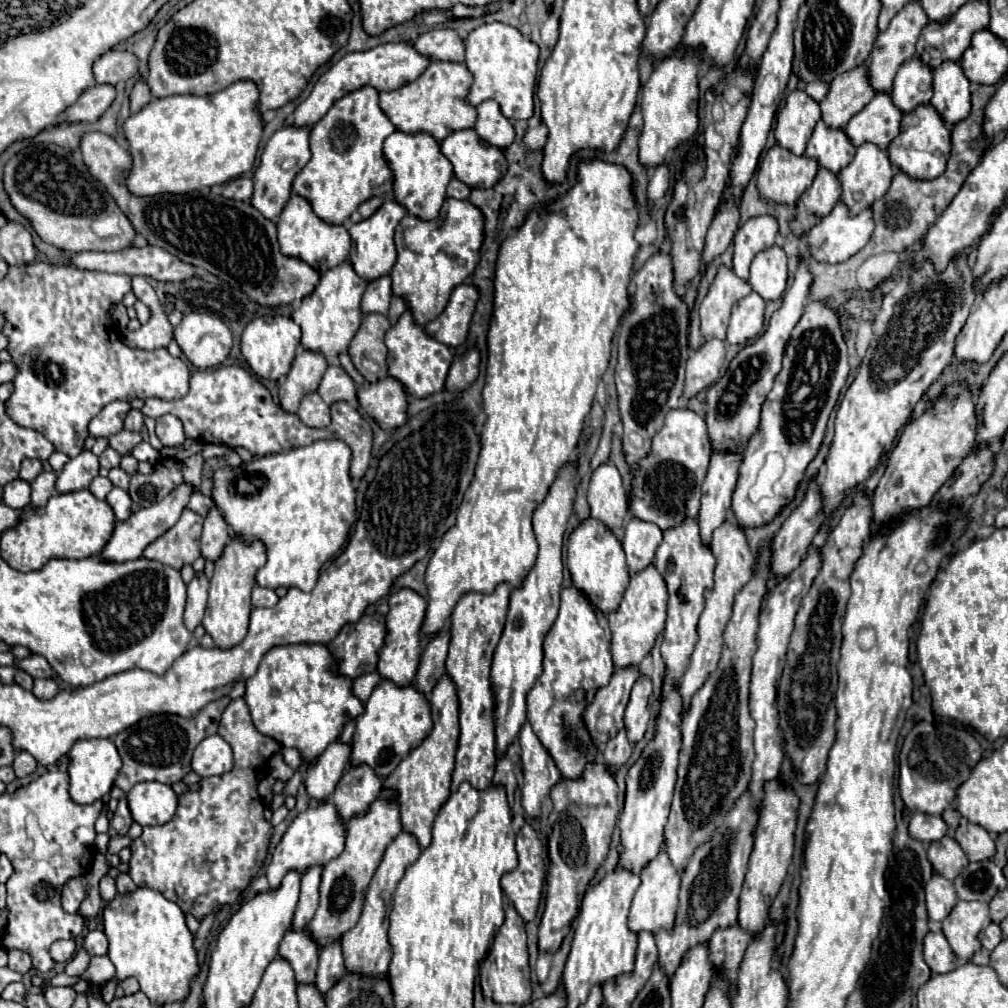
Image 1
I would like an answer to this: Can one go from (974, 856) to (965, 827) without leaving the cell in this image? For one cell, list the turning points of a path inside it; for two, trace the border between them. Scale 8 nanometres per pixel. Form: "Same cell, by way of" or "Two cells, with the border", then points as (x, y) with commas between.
Same cell, by way of (964, 842)

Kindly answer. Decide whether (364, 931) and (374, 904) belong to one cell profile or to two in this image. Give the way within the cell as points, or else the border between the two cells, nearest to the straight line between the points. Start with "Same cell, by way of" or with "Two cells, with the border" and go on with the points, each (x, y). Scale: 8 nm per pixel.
Same cell, by way of (380, 912)

